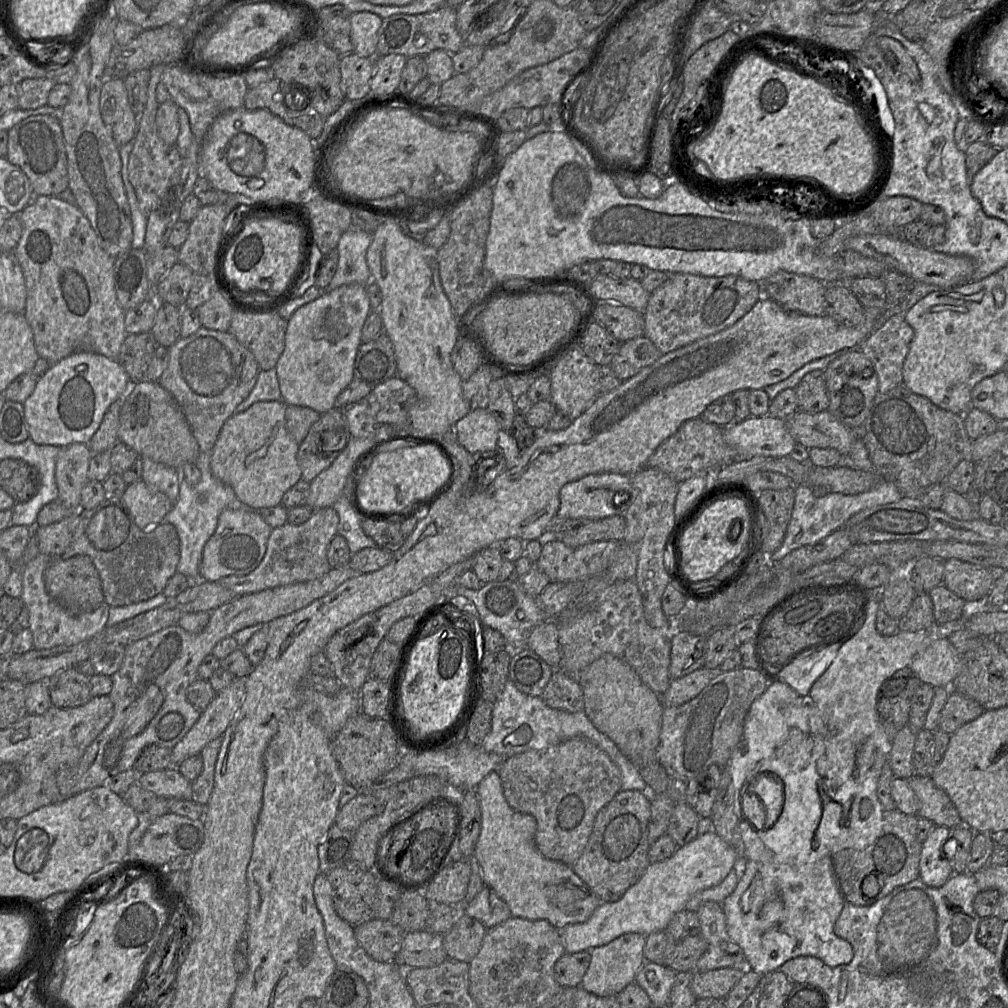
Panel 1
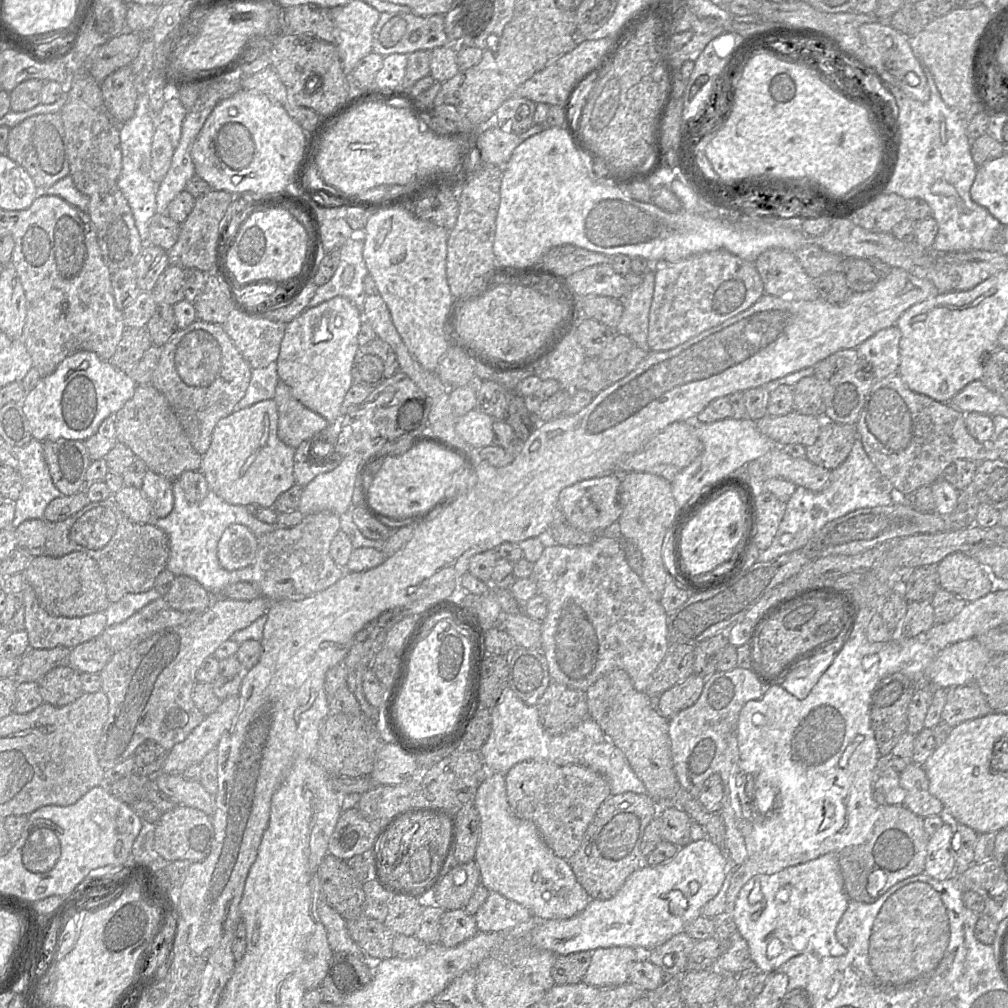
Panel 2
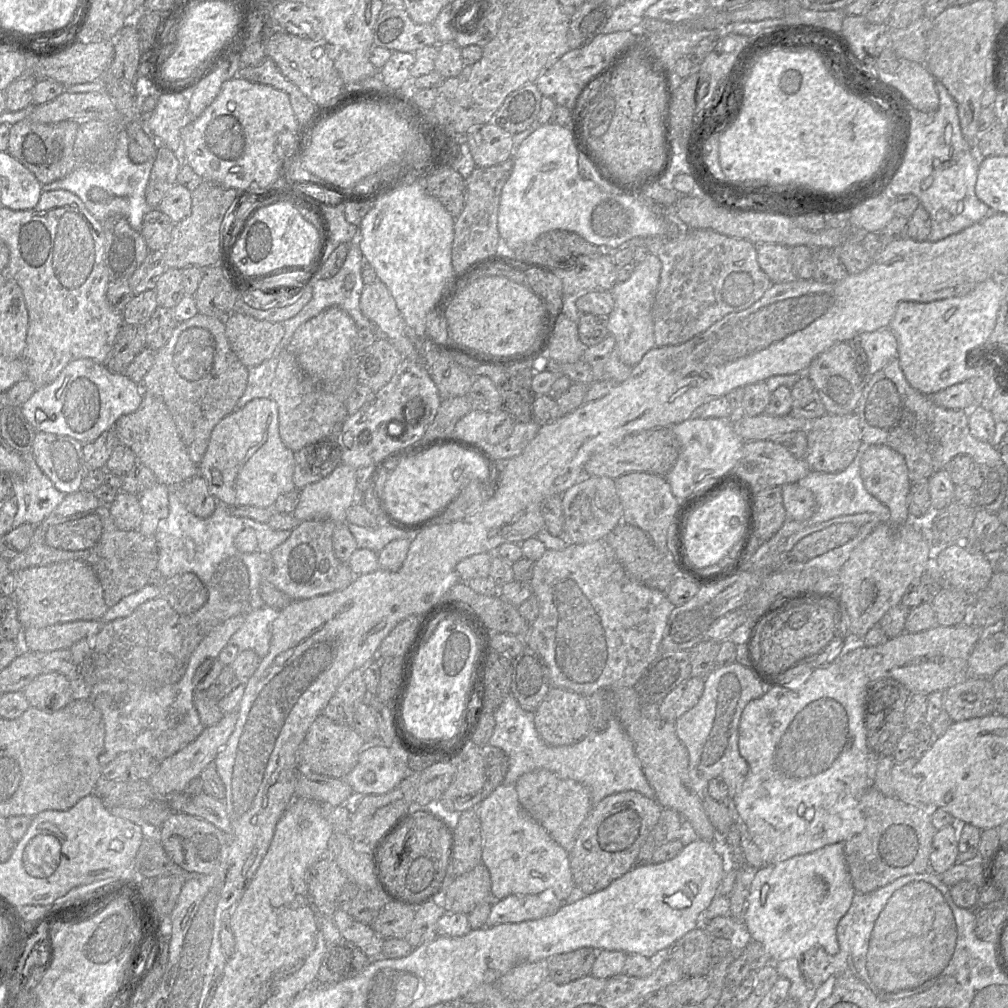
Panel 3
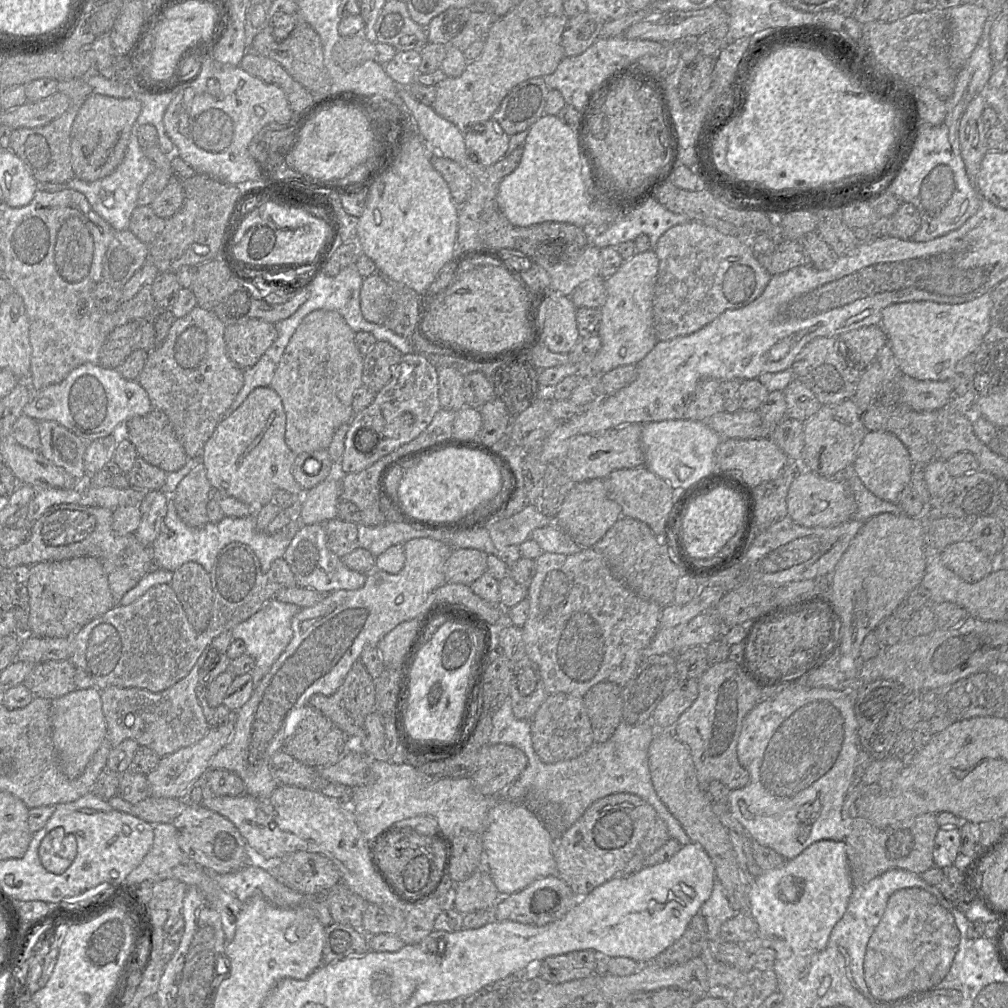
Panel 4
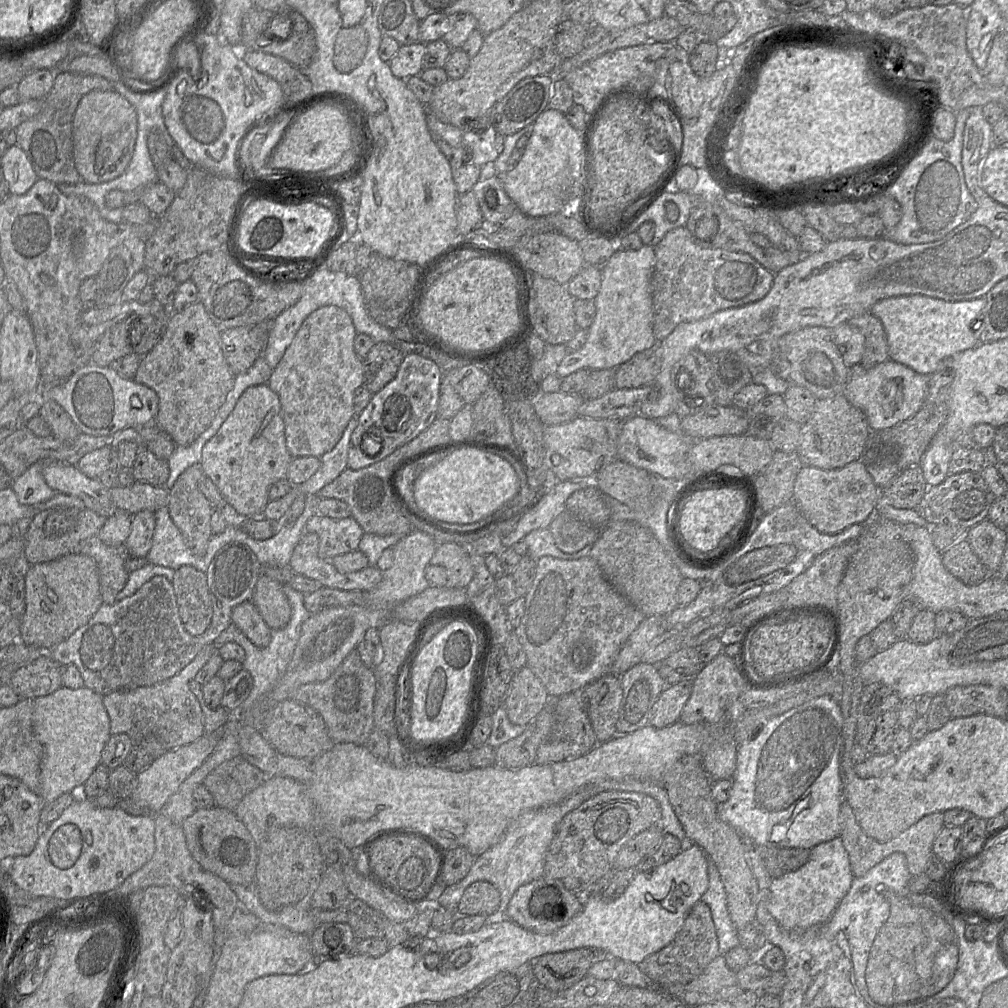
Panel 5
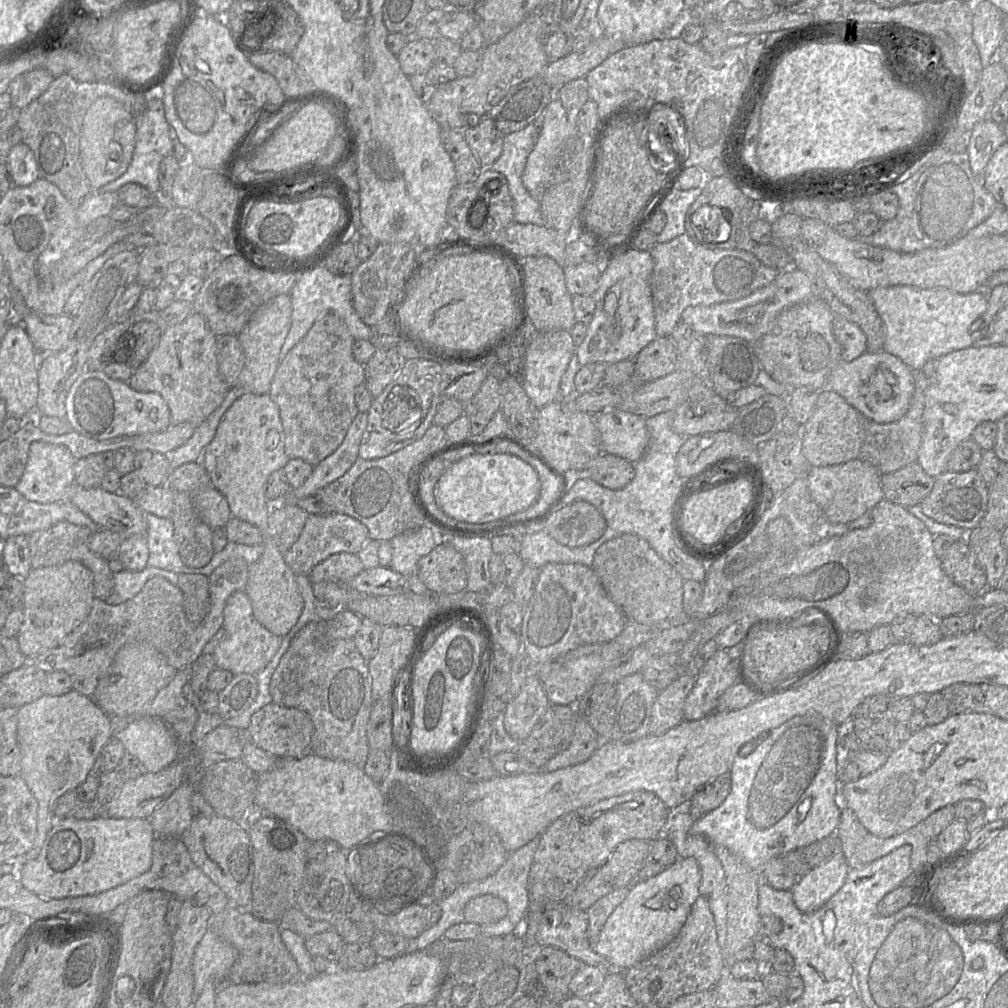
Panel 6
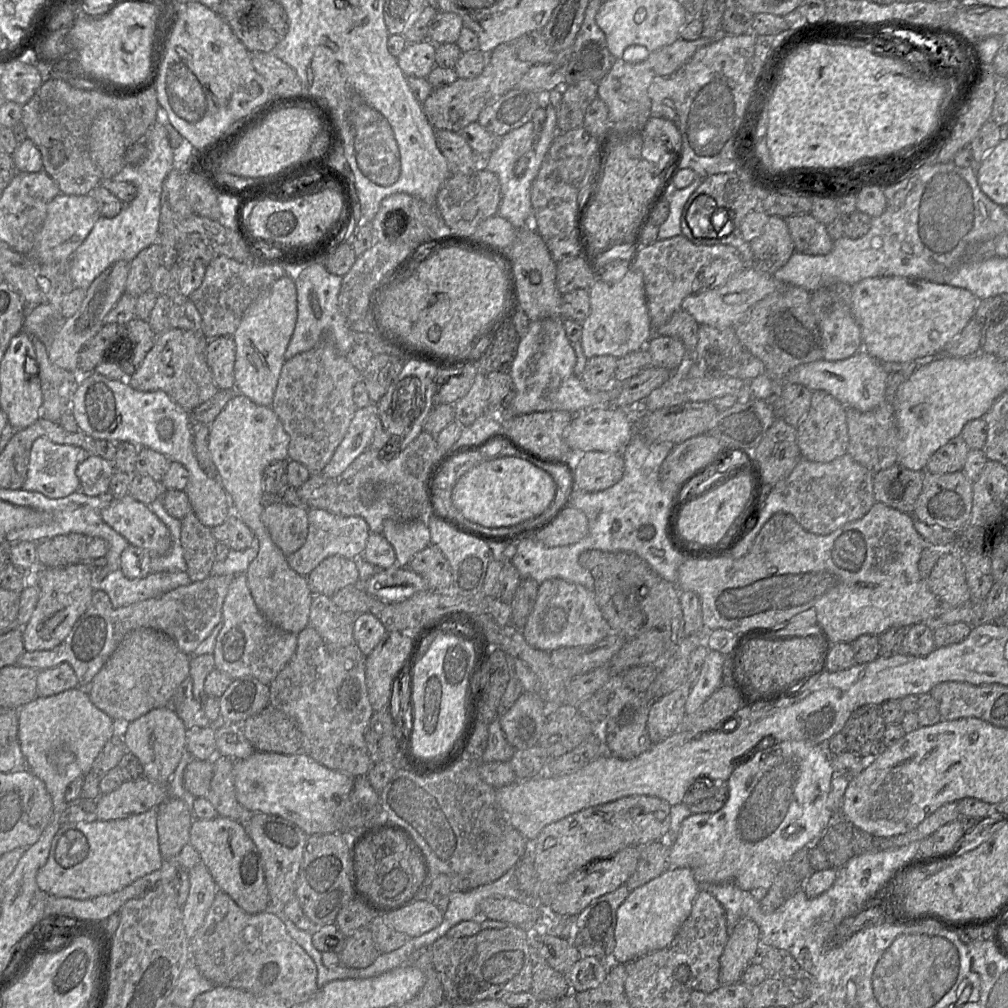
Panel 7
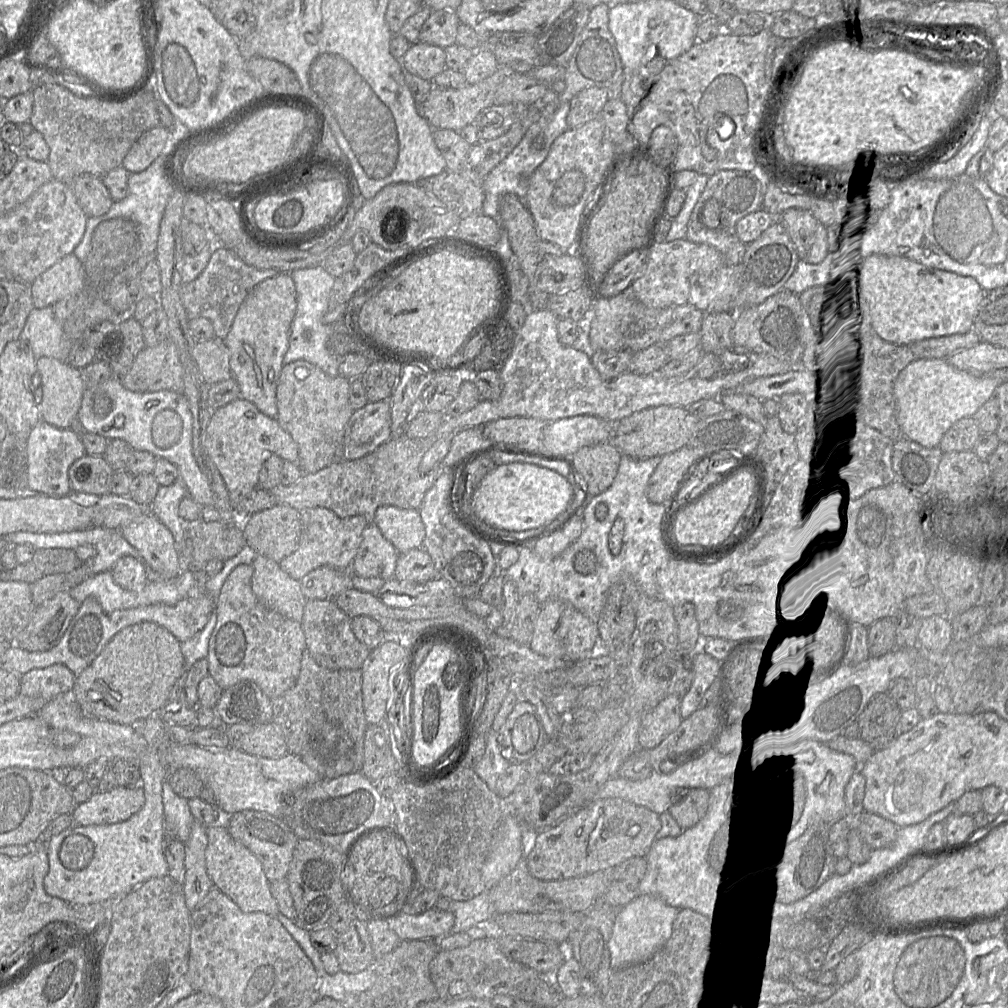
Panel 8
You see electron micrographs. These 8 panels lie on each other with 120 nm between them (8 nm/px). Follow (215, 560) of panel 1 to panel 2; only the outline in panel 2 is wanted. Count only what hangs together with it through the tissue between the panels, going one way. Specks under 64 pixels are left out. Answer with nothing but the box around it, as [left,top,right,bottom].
[218,526,259,571]

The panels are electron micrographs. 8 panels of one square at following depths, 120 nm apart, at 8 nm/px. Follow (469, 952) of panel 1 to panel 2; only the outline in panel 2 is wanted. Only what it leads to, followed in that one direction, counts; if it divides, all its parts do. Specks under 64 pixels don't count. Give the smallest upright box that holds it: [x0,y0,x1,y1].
[440,909,479,947]

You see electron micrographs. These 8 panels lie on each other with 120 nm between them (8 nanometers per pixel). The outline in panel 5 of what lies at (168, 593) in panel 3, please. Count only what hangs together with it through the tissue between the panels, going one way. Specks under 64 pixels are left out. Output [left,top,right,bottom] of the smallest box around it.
[172,565,215,635]

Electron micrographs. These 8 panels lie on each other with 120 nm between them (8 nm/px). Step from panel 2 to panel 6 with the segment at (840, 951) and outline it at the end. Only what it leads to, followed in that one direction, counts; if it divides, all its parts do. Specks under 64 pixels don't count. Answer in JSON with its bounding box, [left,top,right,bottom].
[791,850,849,913]

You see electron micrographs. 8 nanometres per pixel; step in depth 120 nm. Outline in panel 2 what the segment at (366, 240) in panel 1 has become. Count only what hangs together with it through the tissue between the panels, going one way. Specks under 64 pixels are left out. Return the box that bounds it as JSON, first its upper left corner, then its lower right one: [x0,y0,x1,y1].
[307,235,369,313]

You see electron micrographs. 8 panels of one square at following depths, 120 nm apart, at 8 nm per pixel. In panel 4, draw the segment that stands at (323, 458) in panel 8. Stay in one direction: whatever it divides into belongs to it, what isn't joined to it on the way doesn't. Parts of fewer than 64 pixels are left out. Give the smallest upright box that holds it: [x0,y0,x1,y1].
[270,310,363,455]

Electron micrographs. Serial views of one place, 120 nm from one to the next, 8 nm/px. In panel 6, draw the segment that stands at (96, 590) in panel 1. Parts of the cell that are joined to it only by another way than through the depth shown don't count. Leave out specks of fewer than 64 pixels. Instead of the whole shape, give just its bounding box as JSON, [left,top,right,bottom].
[16,561,95,660]

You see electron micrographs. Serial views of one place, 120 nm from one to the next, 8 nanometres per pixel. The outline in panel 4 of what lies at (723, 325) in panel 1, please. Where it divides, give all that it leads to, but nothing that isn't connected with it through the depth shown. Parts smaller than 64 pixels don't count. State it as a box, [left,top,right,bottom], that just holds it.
[653,221,773,341]

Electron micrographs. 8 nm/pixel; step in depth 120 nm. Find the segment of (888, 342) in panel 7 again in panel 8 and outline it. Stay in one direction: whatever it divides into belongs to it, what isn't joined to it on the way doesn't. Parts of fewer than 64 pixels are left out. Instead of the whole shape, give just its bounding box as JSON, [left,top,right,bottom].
[856,257,984,346]

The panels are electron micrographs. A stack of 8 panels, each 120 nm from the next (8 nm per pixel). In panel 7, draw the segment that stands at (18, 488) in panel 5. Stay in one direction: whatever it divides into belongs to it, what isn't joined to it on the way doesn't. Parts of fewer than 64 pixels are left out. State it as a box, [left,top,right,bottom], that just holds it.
[22,436,88,499]

